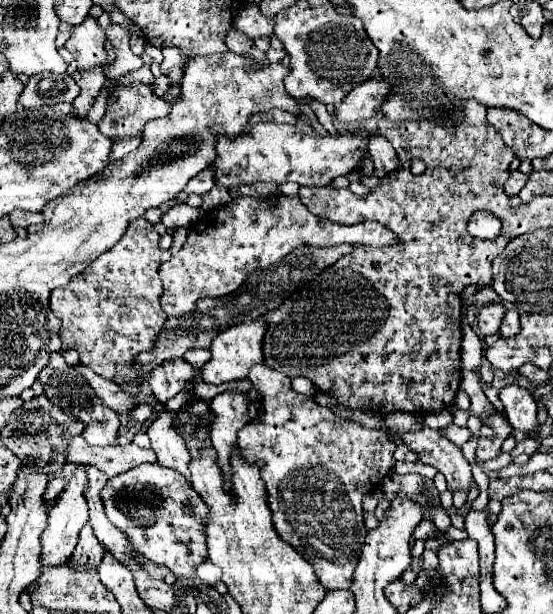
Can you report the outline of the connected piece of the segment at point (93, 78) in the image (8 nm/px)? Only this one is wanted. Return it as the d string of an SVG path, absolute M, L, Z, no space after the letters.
M103 66L101 68L91 68L91 70L85 70L85 72L81 72L81 70L75 70L73 74L71 74L71 78L79 84L79 88L81 88L81 92L79 92L79 96L75 98L75 102L73 102L73 112L75 114L79 114L79 116L85 116L87 114L87 110L91 108L91 104L93 104L93 100L95 100L95 96L99 94L99 90L103 88L103 82L105 82L105 72L103 72Z

